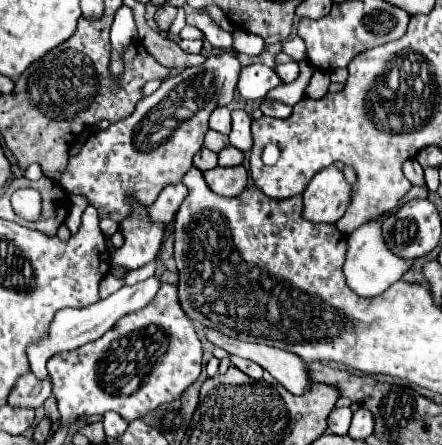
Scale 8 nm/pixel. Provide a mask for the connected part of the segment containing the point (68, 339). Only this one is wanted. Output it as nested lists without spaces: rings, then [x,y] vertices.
[[[147,278],[145,282],[139,282],[135,286],[123,286],[121,290],[117,290],[115,294],[111,294],[109,298],[103,298],[91,306],[85,308],[63,308],[59,310],[59,314],[55,314],[55,318],[51,320],[51,326],[47,328],[47,334],[43,338],[39,338],[37,342],[27,346],[27,360],[31,366],[31,372],[37,378],[47,378],[47,360],[57,354],[57,352],[65,352],[65,350],[75,350],[87,342],[93,342],[97,338],[101,338],[107,330],[111,330],[111,326],[115,326],[115,322],[125,316],[131,314],[135,310],[141,310],[143,306],[147,306],[147,302],[151,302],[151,298],[157,294],[161,282],[159,278]]]

